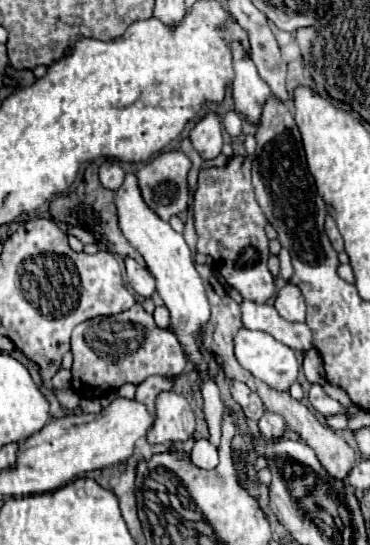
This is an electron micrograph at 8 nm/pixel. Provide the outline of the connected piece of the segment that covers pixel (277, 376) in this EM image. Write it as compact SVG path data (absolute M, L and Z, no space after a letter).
M240 328L236 332L236 336L234 336L234 354L236 354L236 360L240 362L240 366L244 366L248 372L252 372L256 378L260 378L262 382L266 382L274 390L288 392L290 386L298 378L300 364L296 360L294 350L288 348L286 344L274 340L268 332Z

